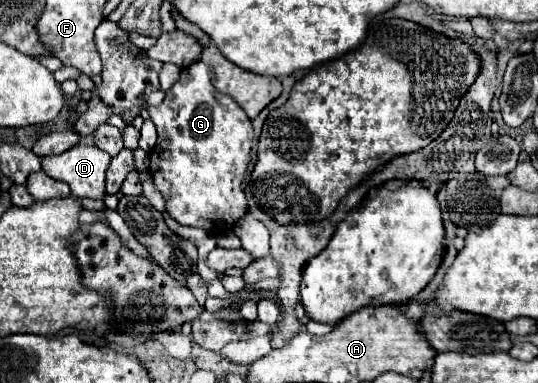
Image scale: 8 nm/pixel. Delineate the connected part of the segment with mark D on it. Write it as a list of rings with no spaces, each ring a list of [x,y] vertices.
[[[77,144],[63,154],[45,156],[43,172],[55,180],[67,182],[75,198],[103,198],[105,196],[105,170],[111,156],[95,146]]]

